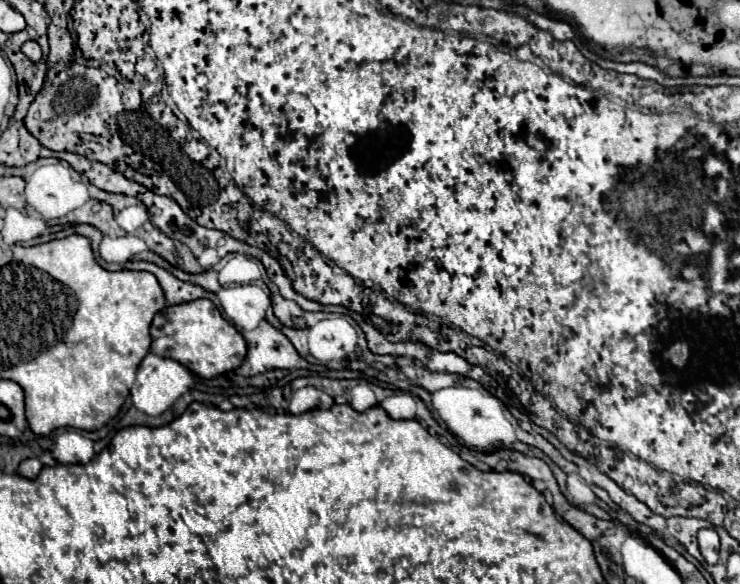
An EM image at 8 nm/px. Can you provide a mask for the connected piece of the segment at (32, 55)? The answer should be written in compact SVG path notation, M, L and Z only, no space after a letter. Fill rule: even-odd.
M26 42L26 44L22 46L22 52L24 52L32 62L38 62L38 60L42 58L42 48L40 48L38 42Z

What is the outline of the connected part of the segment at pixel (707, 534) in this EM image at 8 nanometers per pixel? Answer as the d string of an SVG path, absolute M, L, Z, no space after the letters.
M700 530L698 544L700 544L700 552L702 552L704 560L708 564L716 564L718 562L718 548L720 548L720 540L718 540L716 530Z

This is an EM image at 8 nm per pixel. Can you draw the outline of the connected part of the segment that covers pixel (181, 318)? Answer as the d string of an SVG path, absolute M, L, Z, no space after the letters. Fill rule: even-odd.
M206 298L180 306L166 306L154 316L150 334L152 350L156 354L184 364L192 374L204 380L212 380L240 368L248 354L248 344L244 336Z

